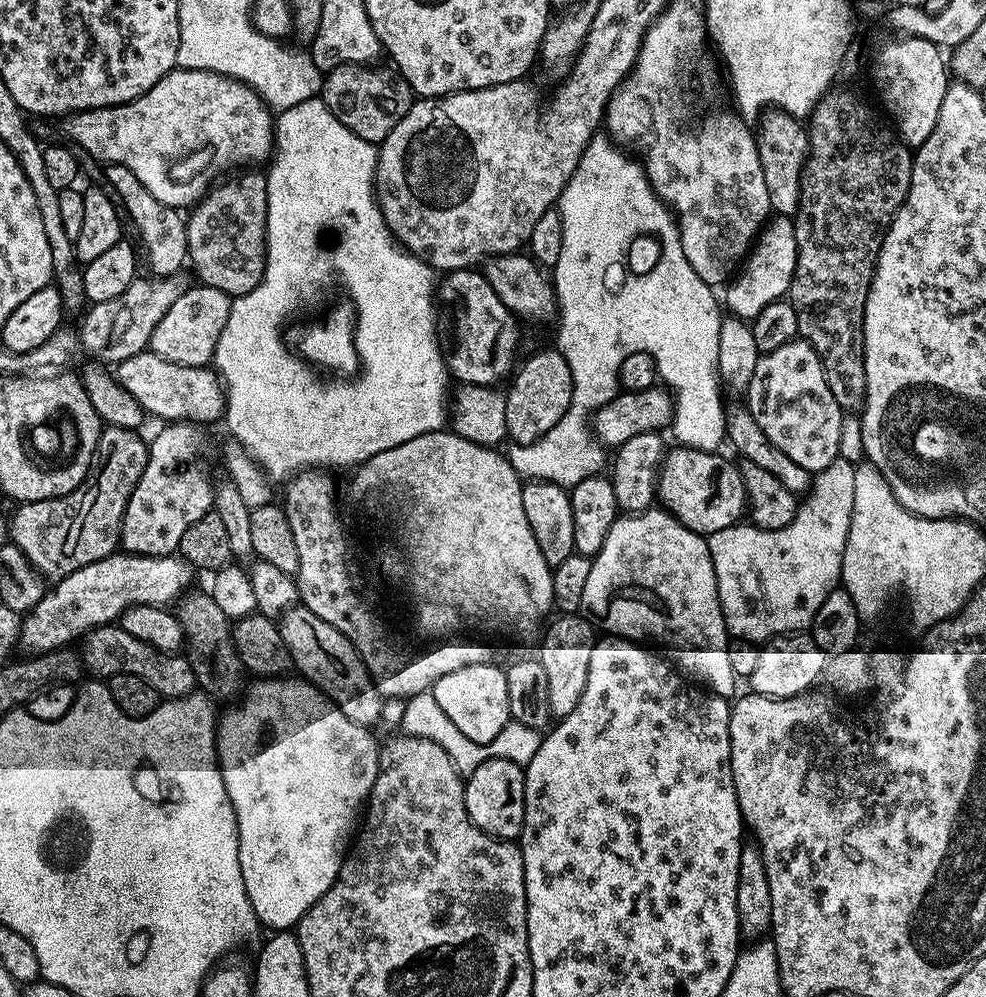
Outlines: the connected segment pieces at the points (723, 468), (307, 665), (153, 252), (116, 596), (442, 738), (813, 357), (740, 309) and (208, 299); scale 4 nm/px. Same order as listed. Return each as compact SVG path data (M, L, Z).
M680 450L677 456L665 455L658 475L662 478L680 478L680 512L678 512L677 522L685 524L691 532L696 532L702 537L715 536L718 530L726 530L737 523L736 520L741 515L745 515L748 506L748 495L742 482L739 467L735 463L731 464L724 456L716 456L715 451L704 450L699 453L700 460L692 464L692 460L687 451Z
M303 606L291 607L284 612L279 626L292 655L295 671L307 683L316 685L338 710L342 710L342 714L346 714L346 718L350 718L350 722L372 726L380 716L382 697L356 647L341 632L334 630L330 622L322 622L318 614Z
M108 164L102 172L103 179L108 179L107 187L114 193L123 215L132 219L134 227L140 231L140 240L148 251L148 260L152 263L153 277L174 276L185 267L188 259L188 243L186 242L186 220L177 209L166 206L130 174L125 164Z
M123 550L98 562L90 562L74 574L55 581L38 603L27 609L20 622L19 647L37 656L55 648L71 645L72 639L83 637L93 628L119 621L121 614L136 604L168 606L189 591L194 569L179 555L133 556Z
M431 691L409 696L403 701L402 708L404 708L404 713L400 716L400 724L404 727L401 728L403 735L417 736L423 740L432 740L435 744L440 744L442 750L446 750L446 754L452 759L456 771L461 774L473 772L487 760L509 760L515 764L527 766L530 758L538 754L538 746L542 739L541 729L522 726L522 722L517 720L512 720L507 724L498 734L498 738L494 738L489 744L479 744L470 742L470 738L466 738L466 734L462 734L462 730L458 730L458 726L454 726L454 722L450 722L446 714L442 714L442 706L438 706Z
M797 338L786 346L778 346L778 350L761 354L746 399L747 410L754 422L762 426L762 434L790 462L815 474L838 459L838 434L842 434L842 418L846 413L834 402L834 394L826 386L822 362L806 341Z
M776 216L775 219L773 219L771 223L769 223L767 227L765 227L763 231L761 231L759 235L755 237L754 243L746 259L743 261L742 267L739 269L739 271L735 273L735 275L731 277L730 283L727 285L726 289L728 289L728 293L726 293L725 296L722 296L722 300L723 300L723 303L726 305L726 308L727 308L726 303L728 303L728 308L730 311L732 311L729 313L731 313L733 317L739 318L745 322L750 322L755 316L757 316L758 314L762 314L762 310L766 310L766 306L770 306L770 302L774 302L775 300L785 299L785 297L787 297L788 295L788 287L790 286L790 282L794 278L794 266L795 265L796 265L796 226L795 226L795 223L793 223L793 221L789 219L789 217L787 216Z
M190 286L182 298L178 298L178 302L162 314L162 320L154 326L154 334L150 334L148 348L163 360L178 366L203 368L211 365L216 352L216 339L222 334L222 326L226 326L226 318L230 318L232 302L233 297L222 290L214 290L214 286Z

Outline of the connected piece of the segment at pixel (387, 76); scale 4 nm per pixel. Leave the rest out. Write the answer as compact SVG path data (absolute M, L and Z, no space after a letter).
M343 64L333 68L323 77L322 99L324 105L334 114L334 118L338 118L338 122L342 122L342 126L346 126L346 130L358 134L358 138L362 138L366 142L379 145L380 141L386 138L386 134L390 134L390 130L394 130L394 126L398 126L398 122L410 110L410 106L414 103L414 93L408 83L404 81L404 77L393 71L391 67L388 67L389 69L376 67L380 66Z

